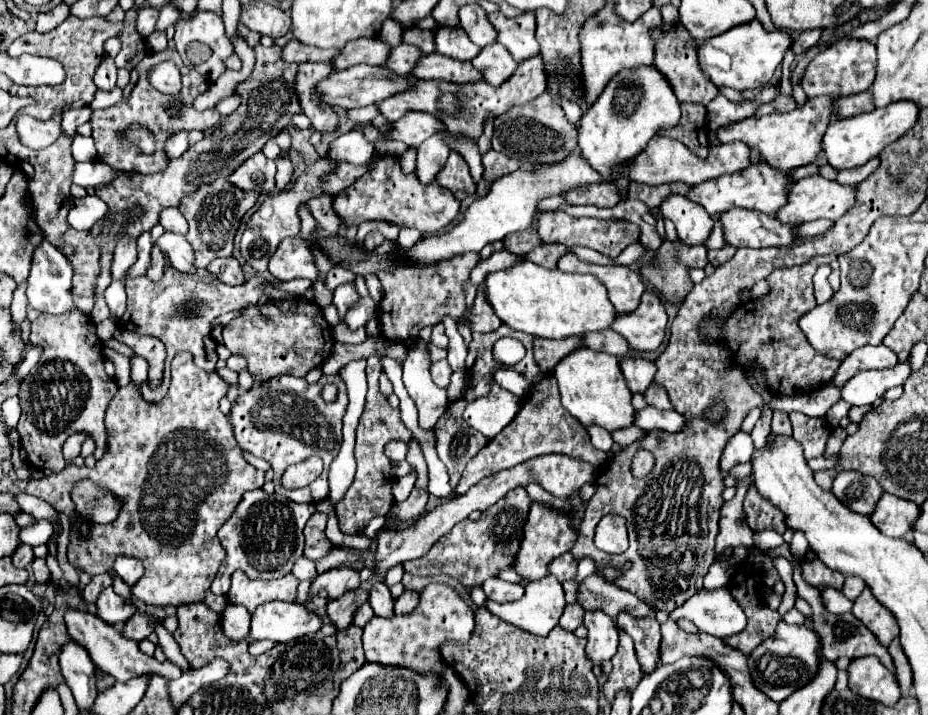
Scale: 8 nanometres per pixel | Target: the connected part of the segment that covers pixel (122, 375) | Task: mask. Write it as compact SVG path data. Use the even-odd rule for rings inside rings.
M105 348L103 352L105 352L105 356L107 356L109 360L113 360L113 362L115 362L115 380L117 380L117 384L119 384L119 386L125 386L125 384L131 380L129 358L125 358L125 356L121 356L121 354L113 352L111 348Z

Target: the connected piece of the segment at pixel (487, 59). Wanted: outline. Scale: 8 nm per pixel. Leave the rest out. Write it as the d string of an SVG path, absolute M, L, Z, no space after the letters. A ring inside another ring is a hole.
M489 44L481 50L481 54L471 60L471 64L483 72L485 82L499 86L503 84L503 80L509 80L509 76L515 74L517 62L513 60L513 56L507 52L507 48L503 48L501 44Z

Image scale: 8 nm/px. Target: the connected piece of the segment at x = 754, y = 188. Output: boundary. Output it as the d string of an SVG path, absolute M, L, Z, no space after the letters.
M759 160L757 164L751 164L751 168L743 168L743 172L735 172L735 176L719 176L719 180L707 180L703 184L693 186L687 198L701 204L711 216L723 214L737 206L753 208L765 214L775 214L777 208L783 208L783 204L787 204L787 192L791 184L791 172L771 168L771 164Z

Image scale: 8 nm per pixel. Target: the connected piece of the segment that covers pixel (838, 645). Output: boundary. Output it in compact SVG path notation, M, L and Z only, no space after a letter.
M783 542L783 544L777 546L777 548L769 548L769 550L765 550L763 554L767 554L769 558L785 558L785 560L789 560L789 562L793 564L797 594L799 594L803 600L809 602L809 606L811 606L811 610L813 610L815 632L819 634L821 644L823 644L823 654L825 654L831 662L835 662L835 658L839 658L839 656L847 656L847 658L853 660L853 658L861 658L861 656L873 654L873 656L877 656L877 658L885 664L887 670L891 670L891 672L895 674L895 666L893 666L893 660L891 660L891 656L889 656L889 652L887 652L887 646L879 644L879 642L875 640L875 634L871 634L871 632L867 630L867 626L863 626L861 620L857 620L857 618L855 618L853 614L849 614L849 612L847 612L847 614L841 614L841 616L835 616L835 614L831 614L831 612L827 612L827 610L823 608L819 592L817 592L815 588L811 588L811 584L807 584L807 580L803 580L803 570L801 570L803 558L795 558L795 556L791 554L791 546L789 546L787 542Z

